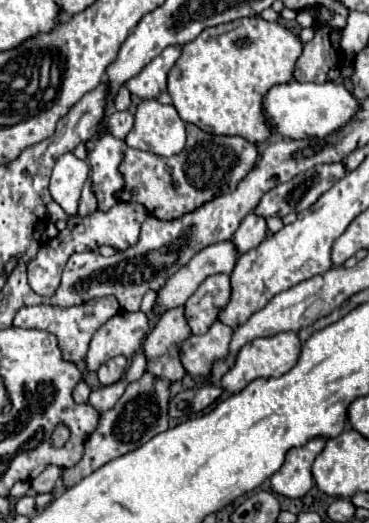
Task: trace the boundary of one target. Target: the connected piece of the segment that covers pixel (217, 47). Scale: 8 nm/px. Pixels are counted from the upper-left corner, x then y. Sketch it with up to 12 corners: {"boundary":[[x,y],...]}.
{"boundary":[[240,18],[182,46],[168,94],[184,122],[252,144],[294,80],[302,40]]}

